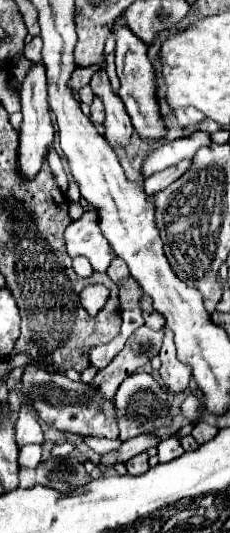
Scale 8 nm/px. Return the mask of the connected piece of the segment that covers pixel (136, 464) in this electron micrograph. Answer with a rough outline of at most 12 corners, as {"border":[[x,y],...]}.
{"border":[[137,454],[125,462],[131,476],[141,476],[149,470],[149,456]]}

